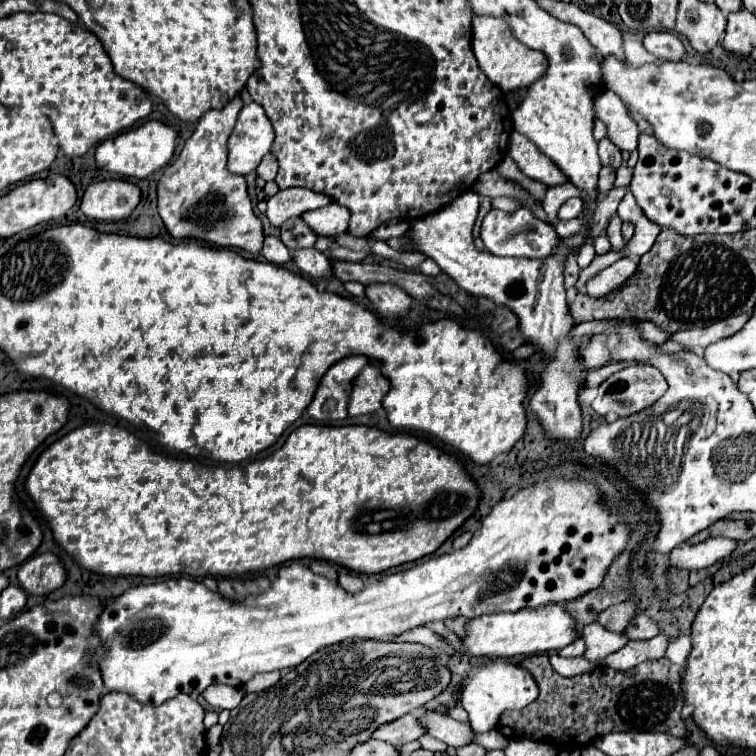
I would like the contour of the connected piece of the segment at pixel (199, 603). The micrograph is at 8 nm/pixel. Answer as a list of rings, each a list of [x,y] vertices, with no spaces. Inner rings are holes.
[[[550,479],[546,483],[536,483],[516,493],[512,499],[494,505],[466,547],[386,575],[378,583],[364,587],[360,593],[346,593],[336,581],[314,575],[302,563],[282,567],[278,581],[270,591],[239,601],[224,599],[202,583],[184,577],[130,587],[112,603],[106,603],[94,623],[100,645],[106,645],[106,657],[100,659],[104,687],[108,691],[132,695],[142,705],[158,707],[180,693],[200,695],[212,683],[240,687],[256,673],[296,667],[320,647],[344,639],[362,637],[384,641],[428,621],[444,621],[456,615],[476,617],[482,613],[518,611],[522,607],[576,599],[602,583],[612,559],[624,551],[628,541],[628,527],[622,517],[610,515],[598,499],[598,489],[580,479]]]

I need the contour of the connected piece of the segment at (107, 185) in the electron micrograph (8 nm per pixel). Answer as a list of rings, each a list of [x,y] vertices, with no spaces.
[[[104,179],[90,183],[82,197],[82,213],[92,219],[118,221],[128,217],[142,201],[138,185],[122,179]]]

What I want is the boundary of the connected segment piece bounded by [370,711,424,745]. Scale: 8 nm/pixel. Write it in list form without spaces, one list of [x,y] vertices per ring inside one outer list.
[[[420,711],[416,713],[408,713],[392,723],[384,723],[380,725],[372,735],[370,739],[380,739],[380,741],[386,741],[386,743],[396,743],[396,745],[402,745],[402,743],[408,743],[408,741],[414,741],[418,739],[420,735],[424,735],[424,729],[422,725],[416,721]]]

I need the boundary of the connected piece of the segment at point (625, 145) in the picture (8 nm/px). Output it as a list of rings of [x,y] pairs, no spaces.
[[[600,91],[594,99],[594,115],[606,125],[606,137],[620,151],[634,151],[638,145],[638,127],[620,97],[612,91]]]

